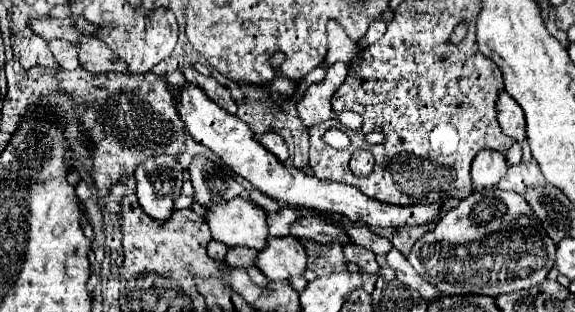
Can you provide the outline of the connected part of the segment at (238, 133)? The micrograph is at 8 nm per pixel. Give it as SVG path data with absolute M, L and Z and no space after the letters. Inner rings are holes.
M187 84L181 88L181 96L177 96L177 108L181 110L181 120L185 122L189 134L203 146L207 146L211 152L215 152L235 174L251 182L259 192L267 194L269 198L277 200L279 204L285 206L299 206L299 208L313 208L319 212L331 212L331 214L341 214L353 222L361 222L365 226L391 226L391 228L401 228L409 224L423 224L437 220L441 204L431 204L431 206L389 206L383 202L377 202L355 186L341 184L341 182L327 182L319 180L315 176L309 176L301 168L295 166L285 166L275 154L271 154L267 148L261 146L261 142L255 138L255 132L249 128L247 122L239 120L237 116L227 114L225 110L217 108L215 102L211 102L201 88Z

